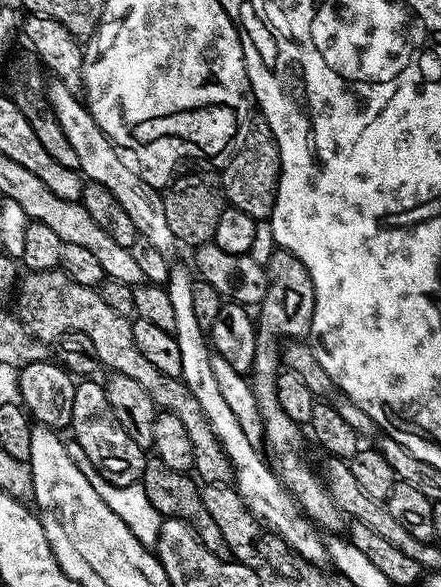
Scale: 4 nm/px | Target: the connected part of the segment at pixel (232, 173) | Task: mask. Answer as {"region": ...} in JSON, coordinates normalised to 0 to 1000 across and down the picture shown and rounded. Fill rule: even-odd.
{"region":[[[569,201],[562,215],[546,225],[535,256],[524,262],[510,284],[501,286],[503,330],[510,332],[515,348],[544,356],[544,363],[562,363],[562,370],[587,376],[610,375],[626,342],[637,293],[635,254],[617,220],[603,211],[601,203]]]}

